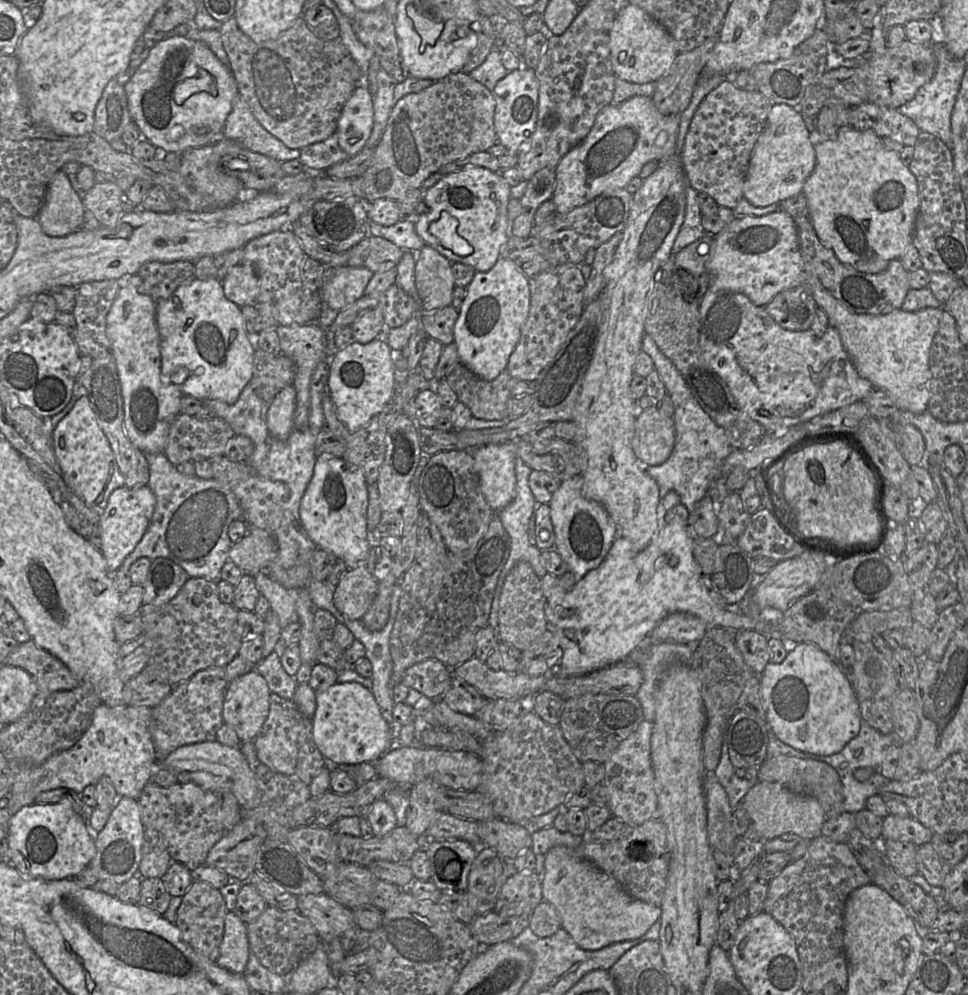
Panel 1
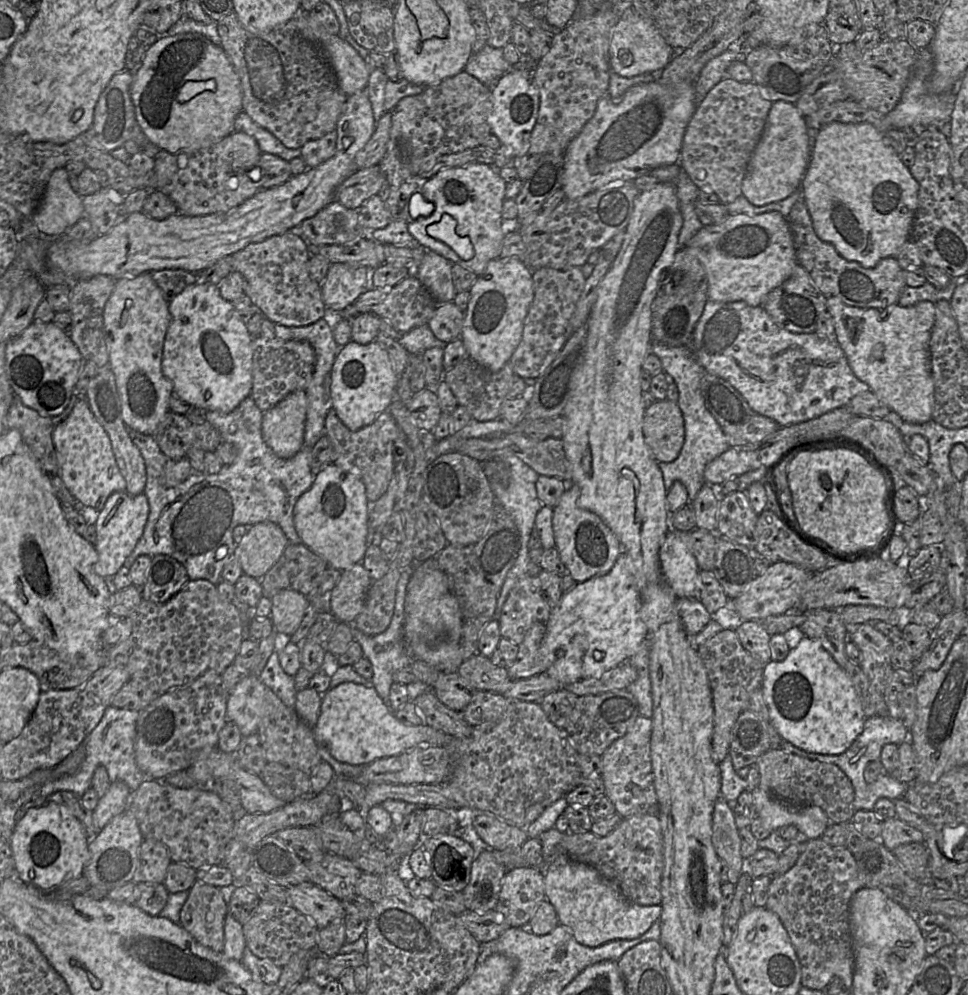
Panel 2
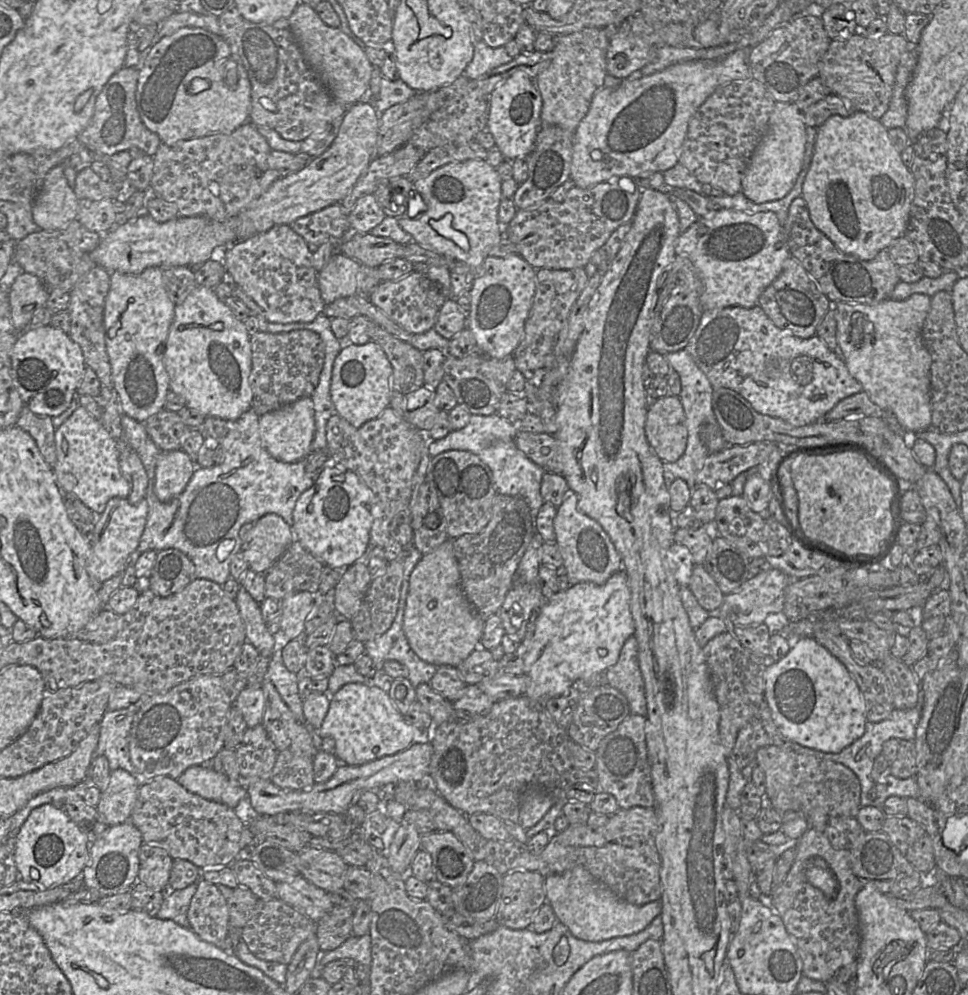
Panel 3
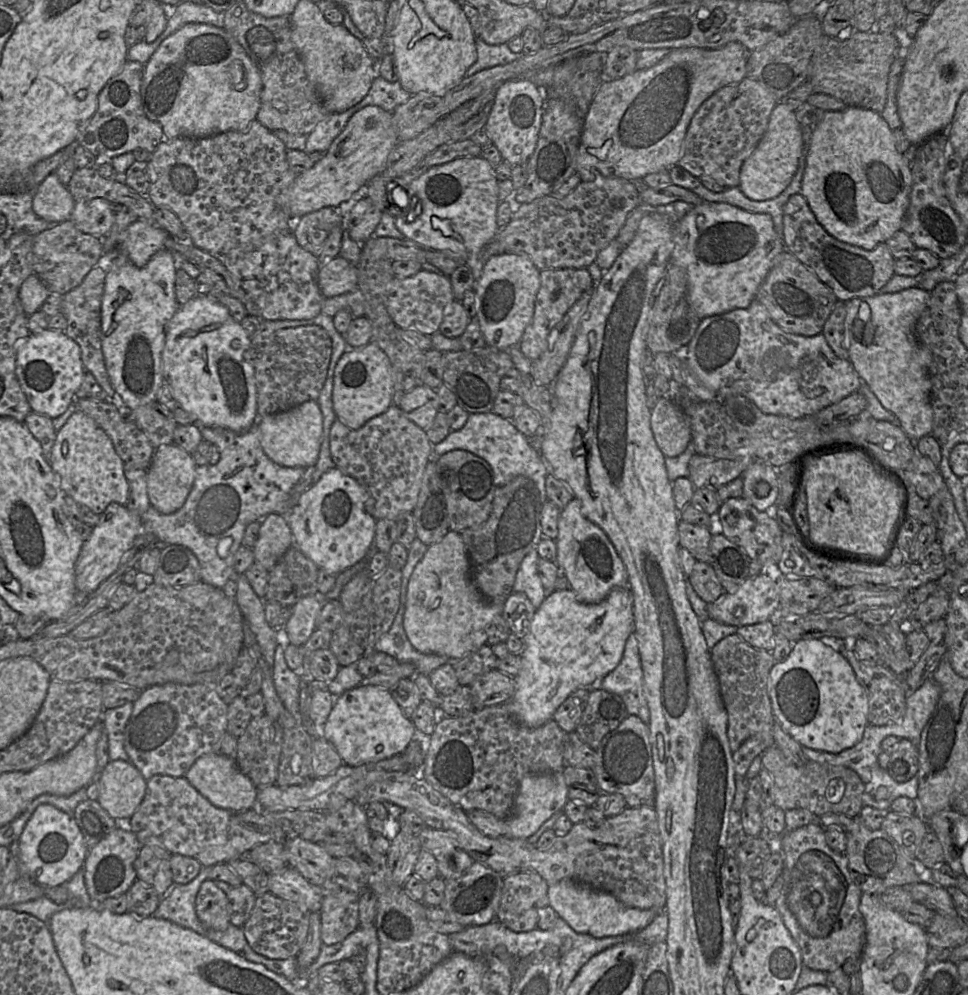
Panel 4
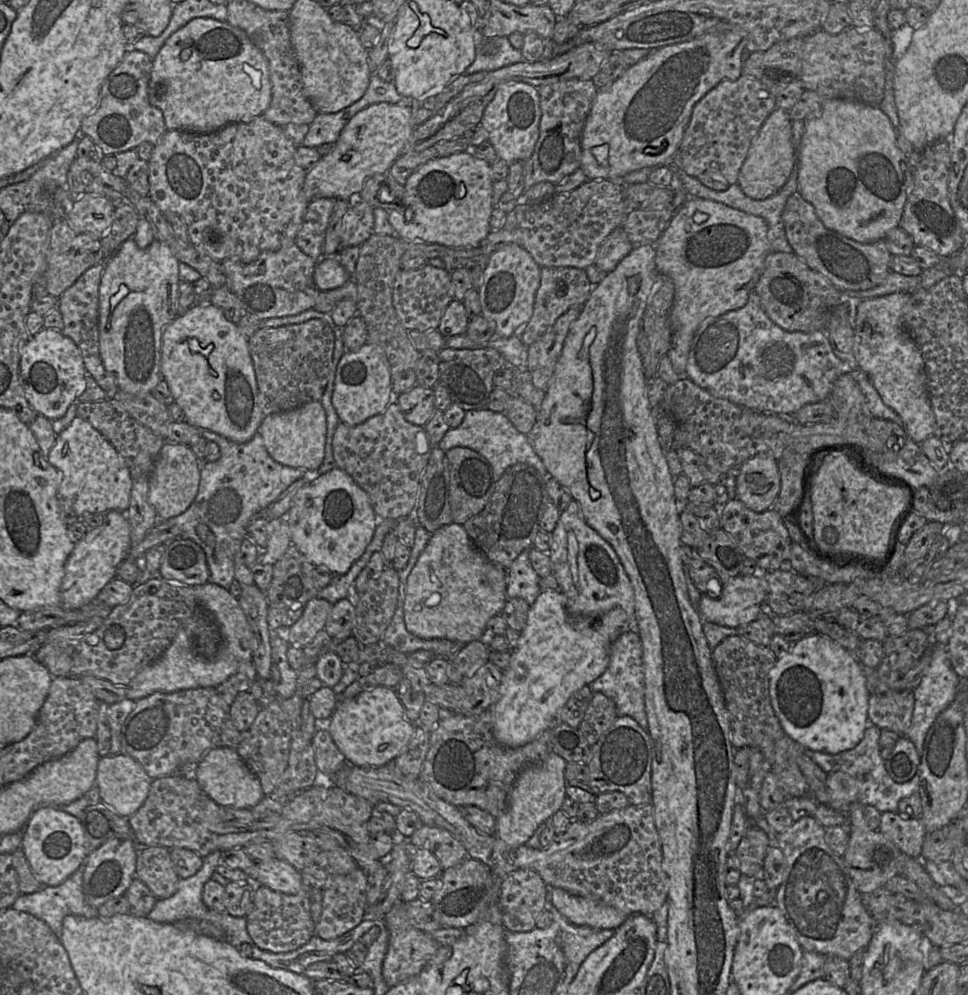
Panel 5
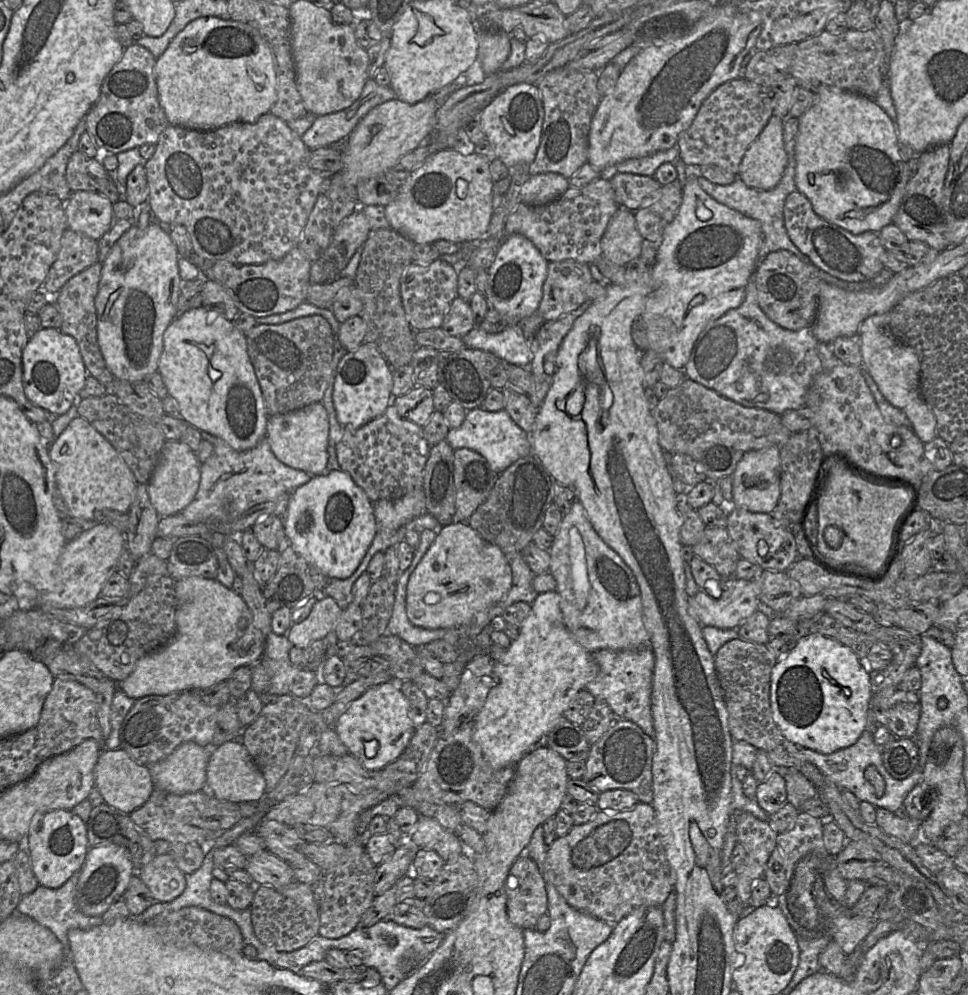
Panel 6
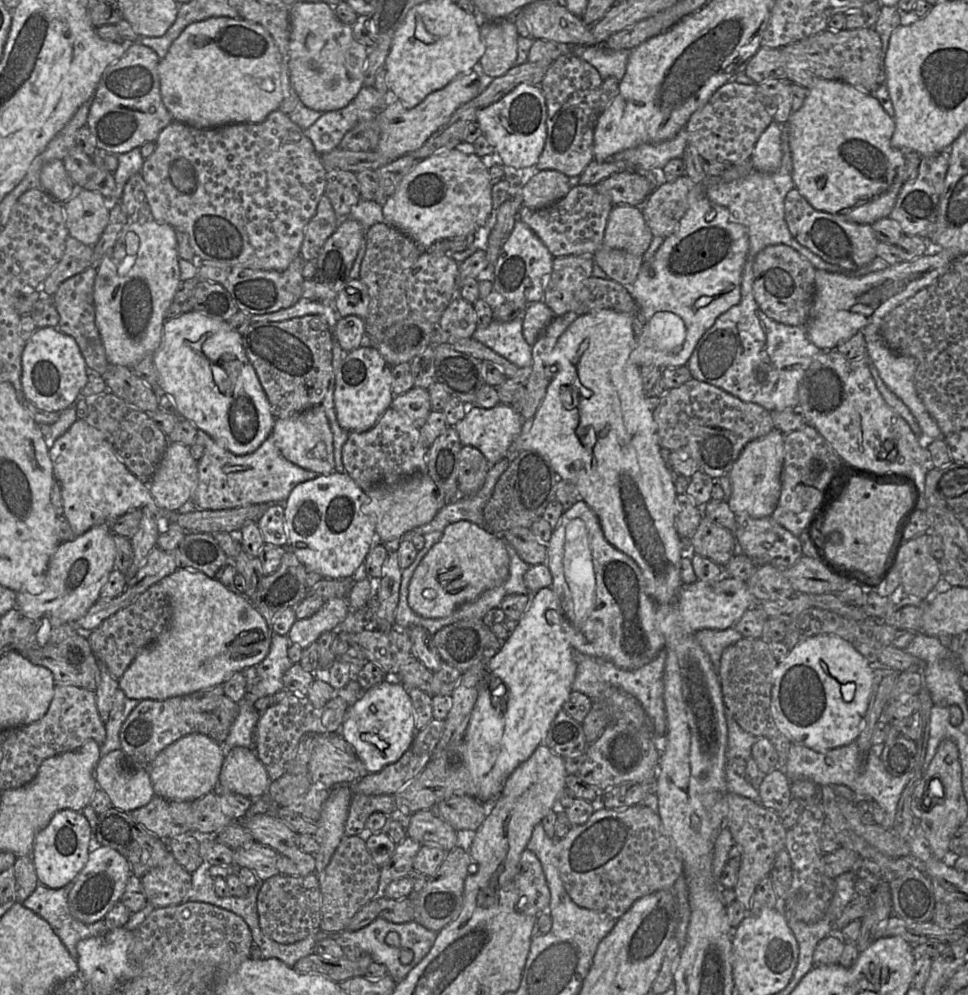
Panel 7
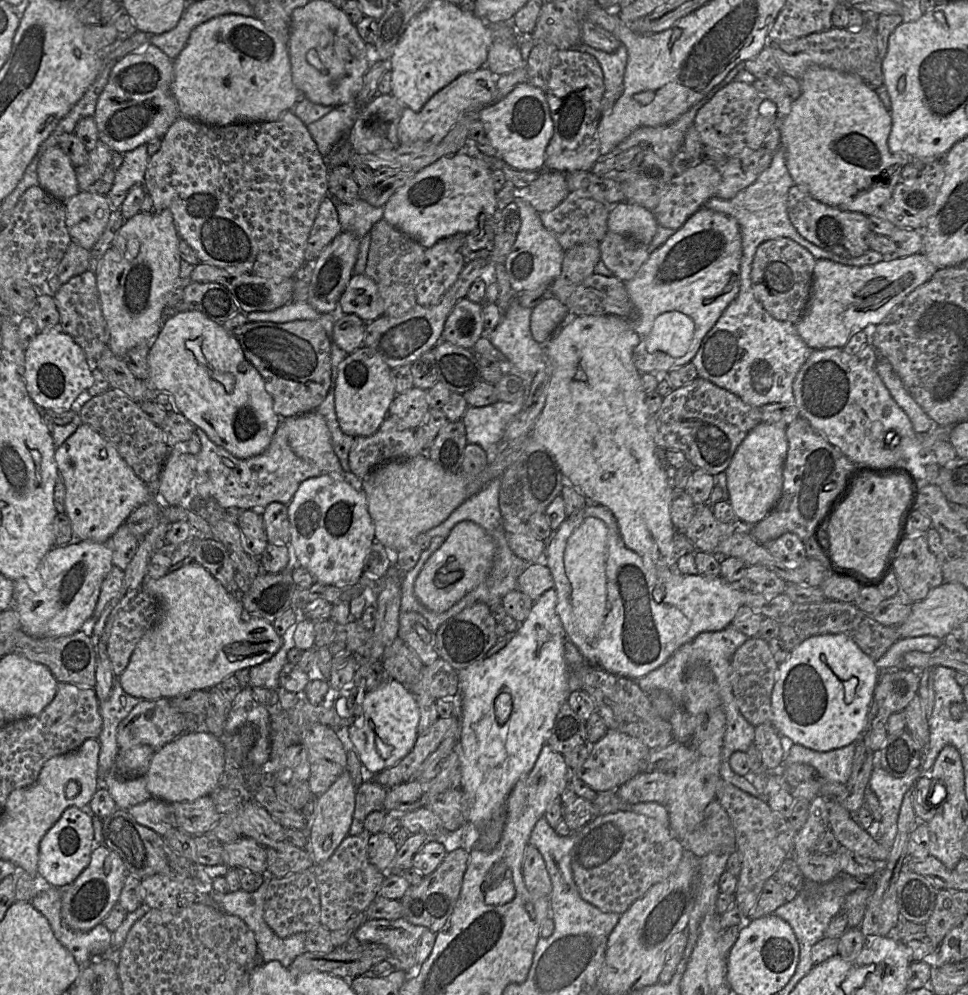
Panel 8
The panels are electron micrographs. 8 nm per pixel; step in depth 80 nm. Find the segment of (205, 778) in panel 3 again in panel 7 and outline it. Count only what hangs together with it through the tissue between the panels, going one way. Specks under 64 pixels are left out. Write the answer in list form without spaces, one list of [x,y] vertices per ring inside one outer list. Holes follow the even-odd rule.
[[[234,747],[225,751],[219,786],[250,799],[267,793],[270,779],[264,764],[253,749]]]

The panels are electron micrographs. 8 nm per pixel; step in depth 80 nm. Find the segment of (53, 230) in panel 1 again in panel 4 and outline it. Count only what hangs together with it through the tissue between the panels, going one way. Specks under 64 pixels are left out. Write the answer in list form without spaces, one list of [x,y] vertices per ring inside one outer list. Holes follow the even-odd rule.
[[[55,172],[50,173],[38,186],[33,197],[33,211],[50,224],[70,220],[75,199]]]

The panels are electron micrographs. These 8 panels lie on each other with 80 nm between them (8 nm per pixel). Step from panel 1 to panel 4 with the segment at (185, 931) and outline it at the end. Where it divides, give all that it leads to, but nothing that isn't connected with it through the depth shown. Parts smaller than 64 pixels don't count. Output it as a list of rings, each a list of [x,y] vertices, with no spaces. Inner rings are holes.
[[[207,879],[201,884],[195,910],[206,928],[225,931],[230,925],[227,896],[213,880]]]

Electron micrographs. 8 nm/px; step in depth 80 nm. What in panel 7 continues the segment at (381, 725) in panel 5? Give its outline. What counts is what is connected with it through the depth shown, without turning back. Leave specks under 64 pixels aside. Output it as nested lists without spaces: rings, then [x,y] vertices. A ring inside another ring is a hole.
[[[386,675],[384,681],[363,691],[346,712],[339,733],[353,746],[368,773],[379,772],[398,761],[413,742],[416,733],[414,709],[407,690],[403,684]]]

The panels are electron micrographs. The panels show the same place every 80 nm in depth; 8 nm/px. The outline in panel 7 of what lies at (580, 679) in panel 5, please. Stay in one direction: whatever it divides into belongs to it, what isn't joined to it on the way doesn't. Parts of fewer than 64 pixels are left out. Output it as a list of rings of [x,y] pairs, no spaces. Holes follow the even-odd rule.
[[[546,587],[531,595],[530,604],[516,629],[504,641],[497,654],[487,662],[489,679],[497,677],[503,684],[491,690],[488,682],[484,683],[478,692],[463,738],[467,747],[468,768],[476,786],[474,798],[485,806],[490,807],[502,792],[507,777],[544,743],[552,722],[572,692],[577,670],[574,651],[563,629],[559,601],[554,591]],[[493,697],[505,700],[504,710],[499,711],[493,706]]]

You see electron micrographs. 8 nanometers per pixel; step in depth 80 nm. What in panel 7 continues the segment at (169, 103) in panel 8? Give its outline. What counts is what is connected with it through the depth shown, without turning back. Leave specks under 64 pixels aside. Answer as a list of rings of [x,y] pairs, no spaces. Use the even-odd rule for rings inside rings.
[[[133,42],[118,60],[105,69],[86,122],[98,152],[123,154],[140,148],[146,142],[155,142],[160,132],[173,121],[161,98],[159,62],[155,51]]]

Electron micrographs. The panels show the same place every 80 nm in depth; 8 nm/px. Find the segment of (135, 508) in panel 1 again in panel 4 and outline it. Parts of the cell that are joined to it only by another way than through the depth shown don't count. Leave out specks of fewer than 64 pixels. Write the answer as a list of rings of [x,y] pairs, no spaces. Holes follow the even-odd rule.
[[[110,503],[100,515],[91,535],[84,540],[75,564],[75,585],[80,594],[90,594],[118,568],[123,555],[131,549],[135,538],[142,533],[142,517],[125,505]]]

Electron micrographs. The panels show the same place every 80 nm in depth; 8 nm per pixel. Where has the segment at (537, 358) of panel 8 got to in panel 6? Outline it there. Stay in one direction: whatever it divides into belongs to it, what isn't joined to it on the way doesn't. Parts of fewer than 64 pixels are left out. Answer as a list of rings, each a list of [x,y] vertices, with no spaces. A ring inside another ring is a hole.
[[[521,323],[508,325],[499,333],[487,333],[477,325],[461,338],[468,348],[491,352],[506,363],[530,368],[533,356]]]

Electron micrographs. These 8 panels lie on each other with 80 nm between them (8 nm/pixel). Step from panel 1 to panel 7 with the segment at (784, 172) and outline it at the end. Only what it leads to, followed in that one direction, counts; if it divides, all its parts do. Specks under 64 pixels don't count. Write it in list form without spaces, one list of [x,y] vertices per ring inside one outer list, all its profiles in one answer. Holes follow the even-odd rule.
[[[774,120],[759,136],[750,155],[750,163],[754,171],[774,173],[778,170],[782,159],[781,124]]]

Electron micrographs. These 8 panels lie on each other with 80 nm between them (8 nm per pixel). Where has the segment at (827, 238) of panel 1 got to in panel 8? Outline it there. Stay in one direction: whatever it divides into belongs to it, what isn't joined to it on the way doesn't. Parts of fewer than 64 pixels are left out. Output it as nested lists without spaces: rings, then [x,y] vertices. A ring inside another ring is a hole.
[[[812,66],[807,69],[803,77],[798,80],[801,88],[800,96],[792,101],[789,114],[782,120],[779,126],[780,146],[785,149],[786,167],[794,184],[803,189],[815,200],[844,211],[859,212],[866,216],[881,208],[890,198],[894,187],[901,181],[900,163],[896,161],[894,154],[888,149],[887,140],[891,131],[891,116],[880,102],[875,91],[859,76],[839,72],[836,70]]]

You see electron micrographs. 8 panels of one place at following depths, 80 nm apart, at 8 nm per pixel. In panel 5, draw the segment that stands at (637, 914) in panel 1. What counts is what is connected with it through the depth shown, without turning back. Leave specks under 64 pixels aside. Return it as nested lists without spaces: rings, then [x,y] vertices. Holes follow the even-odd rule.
[[[560,888],[548,889],[548,901],[565,918],[577,926],[595,929],[618,928],[628,915],[601,902],[576,896]]]

